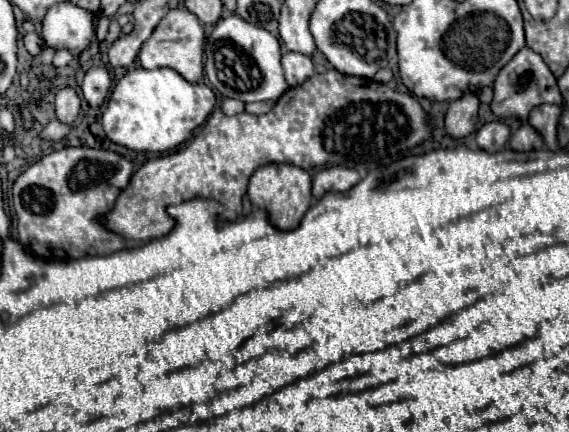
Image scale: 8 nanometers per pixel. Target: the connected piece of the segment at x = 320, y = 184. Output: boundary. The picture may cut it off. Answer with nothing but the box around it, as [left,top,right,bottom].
[312,166,360,198]

